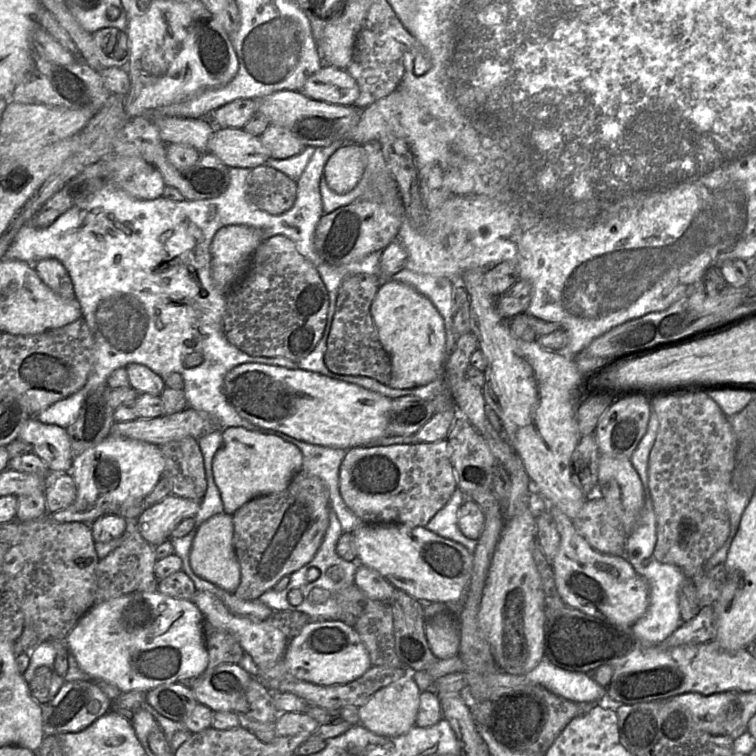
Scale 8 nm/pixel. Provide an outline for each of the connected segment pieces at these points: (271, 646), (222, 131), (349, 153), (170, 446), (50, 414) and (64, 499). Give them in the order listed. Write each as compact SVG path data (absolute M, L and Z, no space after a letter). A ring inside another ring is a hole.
M196 591L192 602L199 608L209 626L232 634L240 643L245 653L248 653L260 670L271 668L284 657L288 645L288 637L278 628L270 617L263 621L254 621L246 616L236 615L214 594L206 591Z
M227 127L214 129L206 153L215 155L228 167L248 169L264 165L271 158L260 137Z
M347 144L327 161L323 173L329 188L337 194L350 192L361 180L367 164L363 145Z
M185 437L160 445L160 450L165 460L163 475L169 480L171 494L201 501L207 490L207 478L198 440Z
M82 388L76 393L55 402L33 417L45 424L55 424L67 428L78 417L87 392L85 388Z
M70 472L48 474L45 500L48 513L54 513L71 505L77 496L75 481Z

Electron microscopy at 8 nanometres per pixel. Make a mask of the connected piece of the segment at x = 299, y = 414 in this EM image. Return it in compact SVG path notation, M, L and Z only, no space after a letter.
M243 363L225 376L224 393L249 422L310 444L348 450L387 436L391 398L317 372Z

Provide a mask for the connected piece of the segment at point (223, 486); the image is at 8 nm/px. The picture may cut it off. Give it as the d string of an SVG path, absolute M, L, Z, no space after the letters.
M244 427L223 429L222 442L213 460L213 475L220 491L226 514L234 513L259 496L285 491L293 477L302 469L300 449L277 436L252 431Z

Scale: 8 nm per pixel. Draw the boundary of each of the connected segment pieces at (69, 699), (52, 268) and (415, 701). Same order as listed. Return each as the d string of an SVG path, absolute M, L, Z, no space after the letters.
M84 680L65 681L56 696L43 705L43 729L45 736L77 733L90 726L110 711L111 700L96 684Z
M54 258L42 259L34 264L34 268L43 283L59 297L64 300L76 298L69 273L60 261Z
M411 676L380 689L358 708L360 724L380 736L396 737L408 732L416 724L421 693L422 691Z

